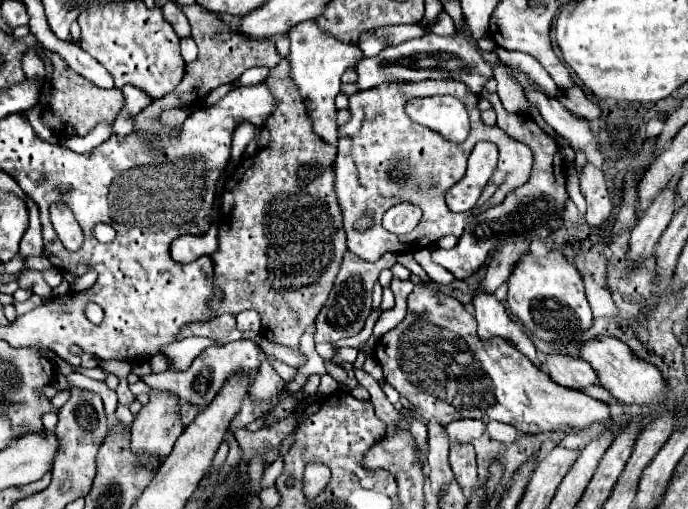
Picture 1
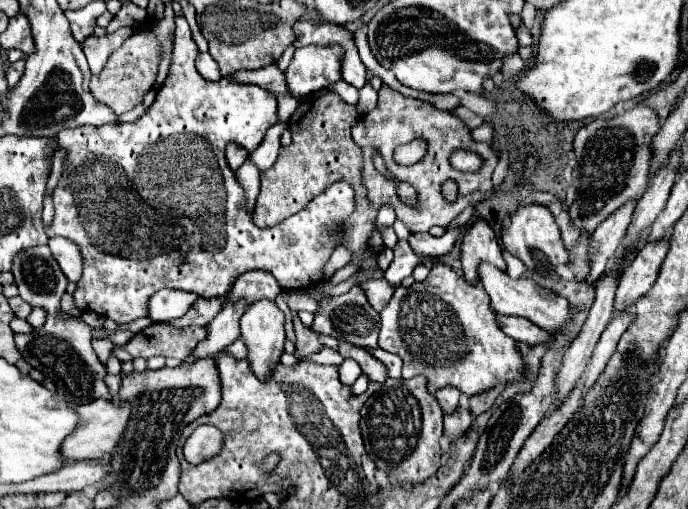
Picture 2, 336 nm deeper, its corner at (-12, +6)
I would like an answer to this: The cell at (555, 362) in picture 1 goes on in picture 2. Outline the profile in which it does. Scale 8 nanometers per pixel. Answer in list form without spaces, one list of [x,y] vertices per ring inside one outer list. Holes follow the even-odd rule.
[[[496,316],[500,328],[512,336],[518,342],[524,342],[528,346],[536,346],[536,344],[550,344],[552,336],[546,330],[540,330],[540,326],[536,326],[534,322],[530,322],[528,318],[518,318],[518,316]]]

